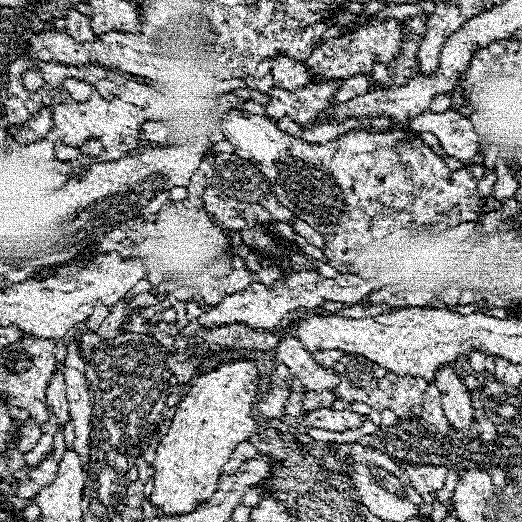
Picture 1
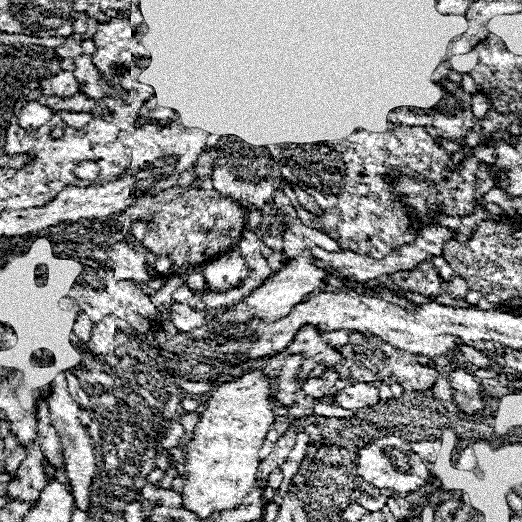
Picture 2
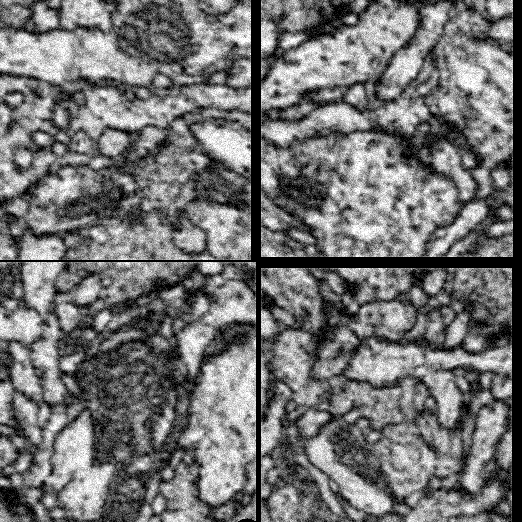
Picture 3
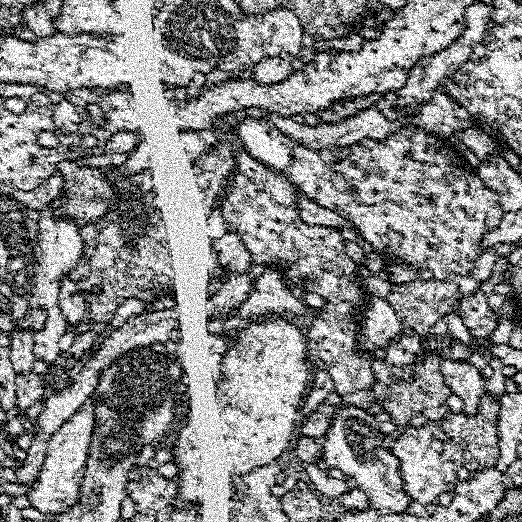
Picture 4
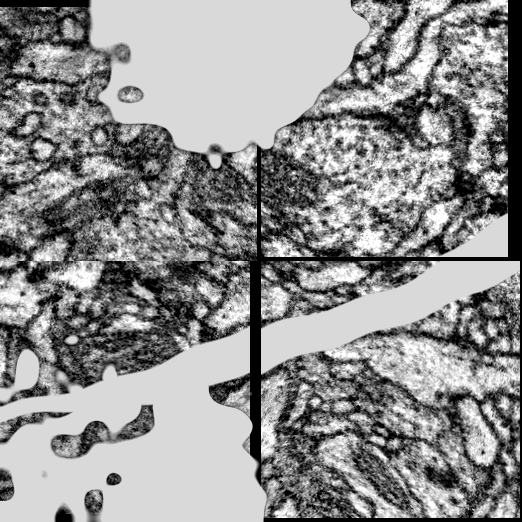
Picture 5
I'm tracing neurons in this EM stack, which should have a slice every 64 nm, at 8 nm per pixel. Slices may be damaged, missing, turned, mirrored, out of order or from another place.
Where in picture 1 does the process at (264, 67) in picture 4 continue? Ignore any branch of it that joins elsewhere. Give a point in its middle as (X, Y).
(289, 76)

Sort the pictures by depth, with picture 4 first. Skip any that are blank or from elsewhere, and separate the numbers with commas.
4, 3, 5, 1, 2

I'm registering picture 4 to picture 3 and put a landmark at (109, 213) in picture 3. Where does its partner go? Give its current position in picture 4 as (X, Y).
(118, 211)

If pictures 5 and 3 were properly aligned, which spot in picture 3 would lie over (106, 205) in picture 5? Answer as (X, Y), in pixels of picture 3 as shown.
(98, 214)

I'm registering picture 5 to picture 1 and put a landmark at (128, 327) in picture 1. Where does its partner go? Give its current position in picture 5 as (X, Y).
(113, 323)

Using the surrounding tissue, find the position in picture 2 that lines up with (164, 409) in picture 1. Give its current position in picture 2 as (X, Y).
(182, 410)

